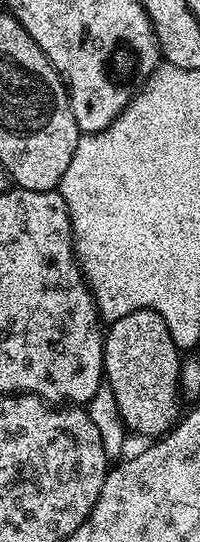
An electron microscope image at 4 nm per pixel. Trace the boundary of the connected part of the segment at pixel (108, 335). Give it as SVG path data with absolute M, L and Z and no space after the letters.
M151 309L132 311L109 322L102 342L102 371L105 384L116 395L122 423L131 434L157 439L180 420L180 371L184 357L168 331L168 323Z

